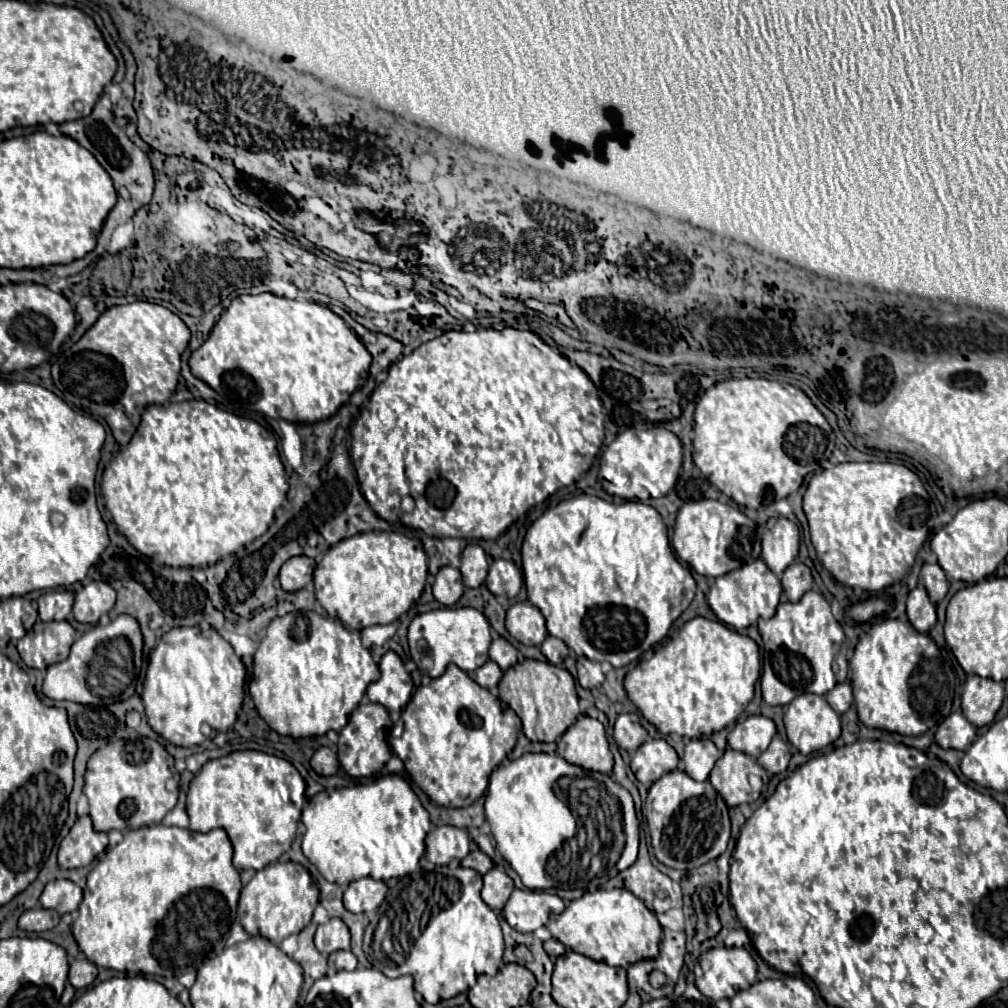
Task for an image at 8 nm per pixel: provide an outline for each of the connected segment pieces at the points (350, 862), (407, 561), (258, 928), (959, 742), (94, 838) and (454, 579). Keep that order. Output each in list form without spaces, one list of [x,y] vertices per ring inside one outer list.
[[[398,775],[378,777],[364,785],[322,791],[304,807],[302,823],[306,827],[306,833],[301,848],[306,859],[312,865],[316,865],[316,869],[322,873],[326,881],[338,885],[348,885],[366,875],[380,881],[388,881],[392,877],[402,877],[408,875],[410,871],[416,871],[420,857],[424,855],[426,849],[424,837],[430,829],[428,811],[422,807],[412,787]]]
[[[368,531],[342,539],[334,547],[330,547],[330,551],[316,565],[313,582],[316,587],[316,599],[326,609],[326,613],[334,619],[340,619],[346,627],[360,631],[370,625],[392,623],[402,613],[406,613],[410,605],[418,601],[426,583],[426,575],[428,575],[426,553],[420,541],[410,539],[396,531]]]
[[[272,863],[252,877],[252,881],[242,889],[238,903],[238,921],[246,929],[248,935],[270,939],[272,943],[280,943],[288,935],[300,933],[312,919],[312,911],[318,903],[318,885],[312,881],[310,873],[294,863]]]
[[[952,713],[938,727],[936,743],[942,749],[962,749],[964,751],[972,745],[976,735],[978,735],[976,727],[962,713]]]
[[[88,815],[78,817],[70,833],[62,839],[58,849],[58,865],[64,869],[76,869],[86,867],[92,863],[92,859],[102,853],[108,845],[106,833],[98,833],[92,827],[92,821]]]
[[[446,565],[436,573],[436,581],[432,585],[434,597],[436,601],[440,601],[446,607],[452,607],[458,603],[458,599],[464,593],[464,585],[462,585],[462,575],[458,569]]]

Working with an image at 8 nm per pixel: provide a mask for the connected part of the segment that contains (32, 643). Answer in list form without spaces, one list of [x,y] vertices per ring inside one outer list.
[[[36,621],[17,643],[23,662],[30,668],[43,669],[64,661],[76,641],[76,631],[68,621]]]

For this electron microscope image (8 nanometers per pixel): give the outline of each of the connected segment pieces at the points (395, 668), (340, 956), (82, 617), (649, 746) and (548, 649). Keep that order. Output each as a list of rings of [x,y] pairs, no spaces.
[[[388,651],[380,661],[380,677],[370,683],[366,695],[372,703],[384,705],[390,713],[400,713],[410,701],[414,683],[406,673],[400,657]]]
[[[334,951],[330,957],[328,957],[328,963],[334,965],[338,971],[340,969],[346,969],[346,971],[354,971],[358,961],[354,957],[352,951]]]
[[[92,581],[76,593],[74,617],[78,623],[96,625],[102,613],[108,613],[116,603],[116,591],[106,581]]]
[[[650,739],[642,743],[630,761],[630,769],[634,771],[636,779],[646,787],[658,781],[664,773],[674,771],[676,765],[678,755],[664,739]]]
[[[546,637],[544,643],[540,645],[540,651],[542,651],[542,653],[546,655],[546,659],[548,659],[550,663],[554,663],[554,665],[560,665],[560,663],[566,659],[566,655],[568,655],[566,643],[564,643],[562,639],[558,639],[558,637]]]

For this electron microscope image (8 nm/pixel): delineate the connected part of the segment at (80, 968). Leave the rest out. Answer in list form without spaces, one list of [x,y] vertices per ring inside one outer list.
[[[74,959],[70,963],[70,975],[68,975],[68,981],[72,983],[74,989],[84,989],[84,987],[90,987],[94,983],[98,975],[98,967],[88,961],[88,959]]]

